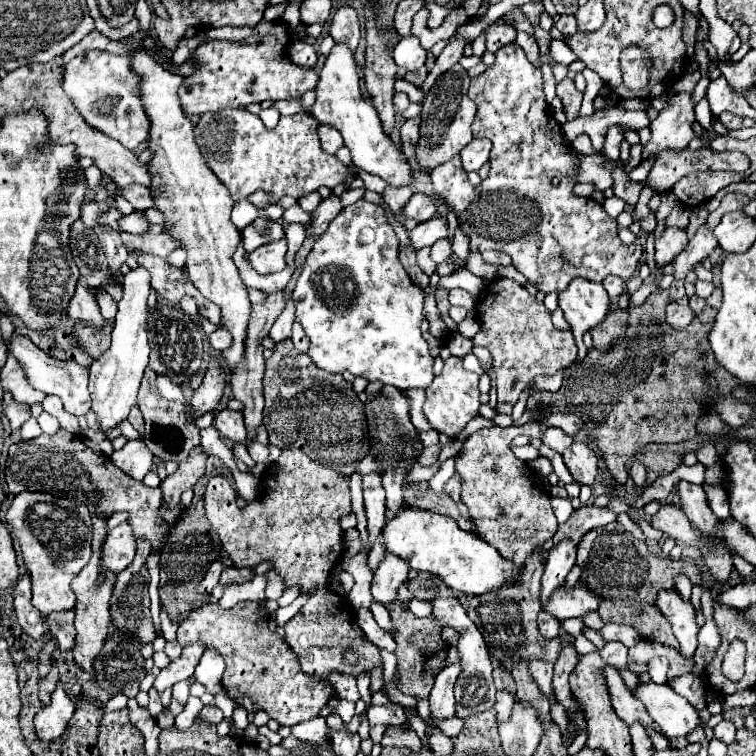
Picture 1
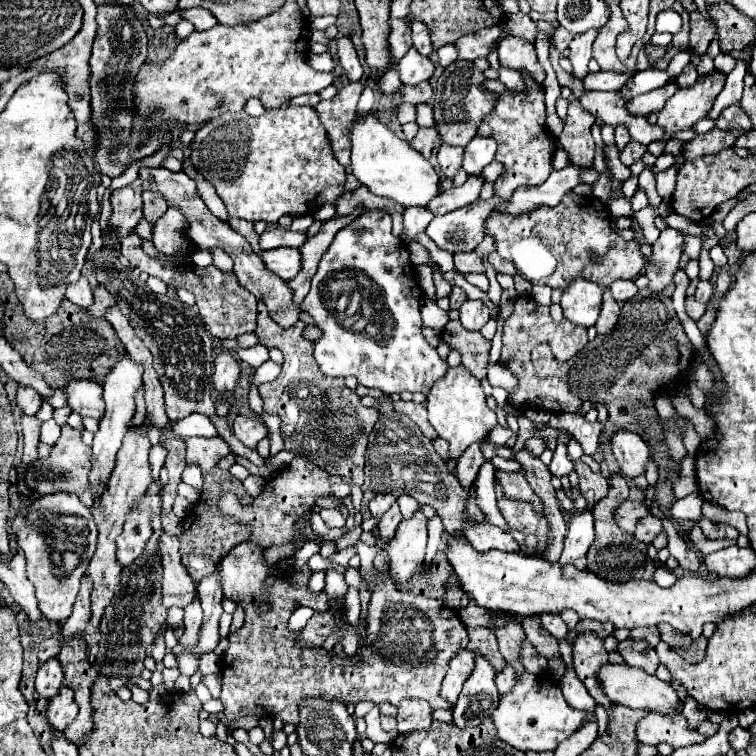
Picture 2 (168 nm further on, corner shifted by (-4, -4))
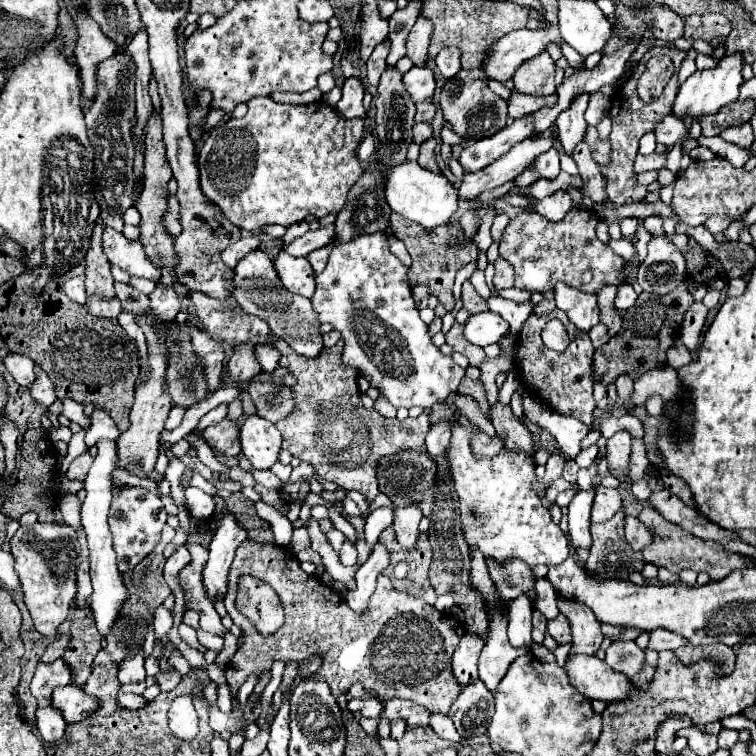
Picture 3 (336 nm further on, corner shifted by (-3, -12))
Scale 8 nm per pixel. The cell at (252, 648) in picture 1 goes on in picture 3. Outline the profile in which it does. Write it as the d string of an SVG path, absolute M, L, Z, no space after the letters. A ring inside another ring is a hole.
M244 540L236 548L236 556L228 574L224 605L234 624L244 632L240 648L226 666L226 678L232 696L250 674L260 676L272 668L274 660L294 660L300 664L306 656L316 652L324 656L324 662L320 670L310 676L310 680L326 680L336 698L346 694L354 682L362 680L366 682L366 690L376 692L380 700L406 698L426 706L430 712L446 714L454 698L462 692L462 686L454 680L454 672L450 668L450 656L466 632L462 622L450 614L434 610L430 604L410 596L408 592L394 590L386 576L378 578L378 588L370 598L370 610L360 618L346 606L332 586L324 584L314 574L306 574L290 550L278 544ZM242 574L250 574L268 582L282 598L286 620L278 632L262 636L254 624L234 606L237 580Z

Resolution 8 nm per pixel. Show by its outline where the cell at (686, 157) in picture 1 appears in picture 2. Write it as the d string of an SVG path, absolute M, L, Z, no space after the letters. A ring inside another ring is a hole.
M713 128L711 132L707 134L701 134L689 142L683 142L683 148L681 148L681 154L685 160L695 160L699 156L715 156L715 152L721 152L723 148L727 146L733 146L735 138L739 136L739 130L731 132L731 130L719 130L719 128Z

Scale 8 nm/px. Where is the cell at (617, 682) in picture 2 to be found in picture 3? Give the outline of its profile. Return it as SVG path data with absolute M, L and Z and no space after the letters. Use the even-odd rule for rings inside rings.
M568 656L564 668L570 684L590 700L618 702L630 696L632 682L596 656Z

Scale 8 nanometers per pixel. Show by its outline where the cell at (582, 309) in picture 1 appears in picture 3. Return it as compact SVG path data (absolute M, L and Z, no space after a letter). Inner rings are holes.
M562 282L554 286L554 302L560 310L568 314L568 318L580 328L582 332L588 332L594 324L600 322L598 318L598 304L596 294L586 294L576 288L570 288Z

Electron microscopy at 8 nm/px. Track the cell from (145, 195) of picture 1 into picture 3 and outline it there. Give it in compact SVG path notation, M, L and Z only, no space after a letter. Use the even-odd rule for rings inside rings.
M168 196L168 212L164 214L164 226L172 236L178 236L178 232L182 232L182 224L180 224L180 204L176 196Z

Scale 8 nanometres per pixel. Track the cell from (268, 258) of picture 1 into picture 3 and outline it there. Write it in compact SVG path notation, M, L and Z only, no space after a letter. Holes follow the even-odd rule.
M278 252L274 268L286 290L290 290L292 294L312 298L316 282L314 282L314 270L306 258L294 258L288 252Z

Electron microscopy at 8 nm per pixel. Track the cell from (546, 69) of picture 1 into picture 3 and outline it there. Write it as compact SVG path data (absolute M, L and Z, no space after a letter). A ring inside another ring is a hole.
M548 52L526 60L512 76L514 86L522 94L532 94L532 96L548 96L556 92L554 84L554 60L550 58Z

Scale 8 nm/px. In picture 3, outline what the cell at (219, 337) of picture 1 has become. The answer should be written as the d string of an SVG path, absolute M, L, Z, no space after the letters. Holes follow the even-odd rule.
M258 344L256 346L256 356L262 364L262 368L266 372L274 372L278 368L278 362L280 362L280 352L274 348L274 346L266 346L266 344Z

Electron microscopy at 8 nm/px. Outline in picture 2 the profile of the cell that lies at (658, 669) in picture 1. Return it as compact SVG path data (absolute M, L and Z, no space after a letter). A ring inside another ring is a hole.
M623 640L619 642L617 652L625 658L629 666L643 668L647 674L655 674L659 666L659 658L655 648L645 648L647 642L633 642L633 640Z

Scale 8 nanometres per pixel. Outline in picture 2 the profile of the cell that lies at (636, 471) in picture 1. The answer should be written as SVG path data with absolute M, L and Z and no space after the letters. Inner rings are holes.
M619 430L613 436L613 454L617 458L617 464L621 472L629 478L637 478L645 474L645 466L649 460L649 448L641 440L641 436Z

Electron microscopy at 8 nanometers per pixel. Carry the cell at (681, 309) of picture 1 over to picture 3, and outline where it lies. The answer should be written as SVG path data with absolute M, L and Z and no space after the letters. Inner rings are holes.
M694 302L684 316L684 322L680 328L680 338L688 346L690 352L696 352L698 348L700 334L702 334L704 322L706 322L706 314L708 314L708 308L702 302ZM690 346L696 346L696 348L690 348Z

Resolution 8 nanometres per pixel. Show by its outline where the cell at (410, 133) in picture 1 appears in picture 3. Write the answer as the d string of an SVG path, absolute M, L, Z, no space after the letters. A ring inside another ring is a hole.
M430 138L426 140L424 144L420 144L420 158L418 158L418 164L434 174L440 174L440 168L436 164L436 158L434 158L434 148L436 148L436 140Z

